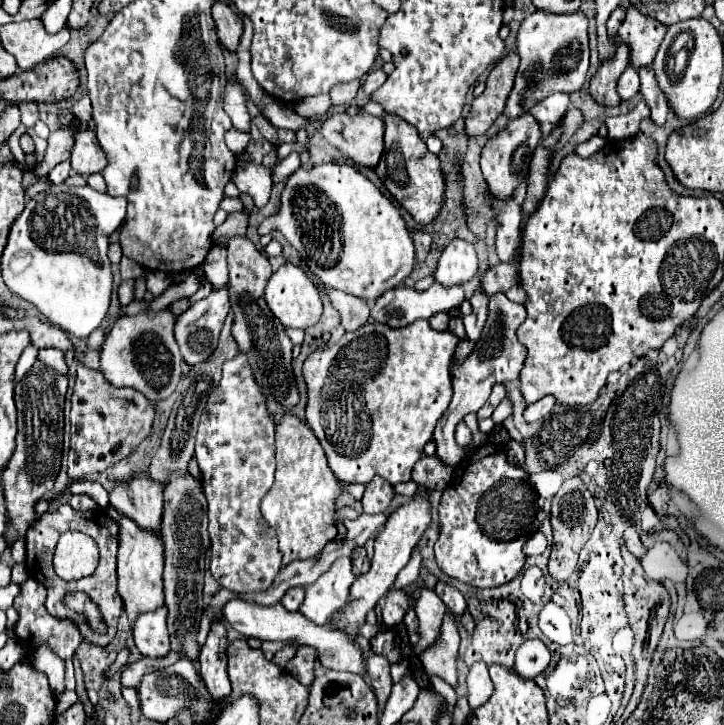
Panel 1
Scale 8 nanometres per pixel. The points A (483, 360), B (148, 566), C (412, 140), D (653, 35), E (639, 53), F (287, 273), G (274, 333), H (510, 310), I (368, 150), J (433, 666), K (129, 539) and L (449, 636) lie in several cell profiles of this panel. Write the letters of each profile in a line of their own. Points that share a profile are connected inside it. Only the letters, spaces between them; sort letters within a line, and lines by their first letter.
A H
B K
C
D E
F
G
I
J L

